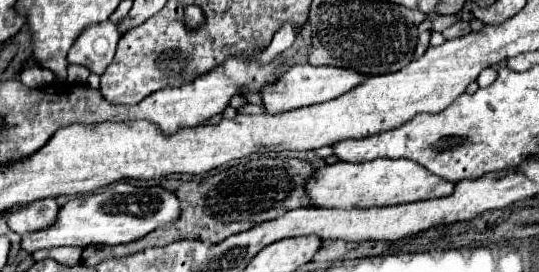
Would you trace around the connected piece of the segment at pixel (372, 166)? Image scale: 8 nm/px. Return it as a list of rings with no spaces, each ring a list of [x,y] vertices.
[[[372,160],[364,164],[336,162],[324,166],[316,176],[306,182],[306,192],[318,208],[372,208],[372,206],[394,206],[406,202],[420,202],[432,198],[444,198],[454,192],[454,184],[430,174],[424,166],[400,160]]]

